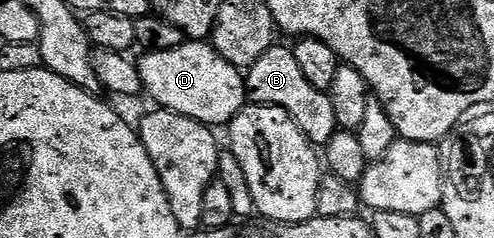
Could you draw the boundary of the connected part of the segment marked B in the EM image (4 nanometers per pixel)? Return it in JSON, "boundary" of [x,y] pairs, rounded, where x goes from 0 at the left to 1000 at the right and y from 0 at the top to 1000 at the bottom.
{"boundary":[[[567,185],[553,189],[551,206],[540,210],[540,218],[532,227],[512,277],[500,282],[498,395],[500,408],[508,416],[508,424],[520,445],[561,445],[563,454],[571,454],[603,521],[603,538],[611,559],[615,559],[617,571],[623,576],[623,592],[642,622],[654,622],[662,613],[666,588],[672,584],[680,559],[684,559],[684,534],[680,508],[676,504],[676,437],[668,437],[668,420],[664,416],[664,399],[658,391],[658,382],[636,370],[636,353],[628,353],[628,336],[619,336],[619,319],[611,303],[611,286],[603,286],[603,252],[599,239],[595,239],[595,231],[591,231],[591,214],[581,189],[577,197],[567,193]]]}

